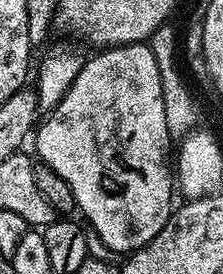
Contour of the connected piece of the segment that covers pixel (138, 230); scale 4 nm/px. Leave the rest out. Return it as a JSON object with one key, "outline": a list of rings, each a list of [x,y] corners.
{"outline":[[[149,43],[120,44],[94,55],[98,56],[91,55],[80,74],[76,74],[76,82],[72,82],[68,94],[64,94],[53,110],[45,113],[33,133],[32,145],[38,151],[37,159],[72,186],[77,211],[86,215],[89,231],[102,239],[104,247],[129,254],[152,242],[170,217],[176,180],[166,155],[169,152],[171,155],[172,137],[164,118],[160,70]]]}

